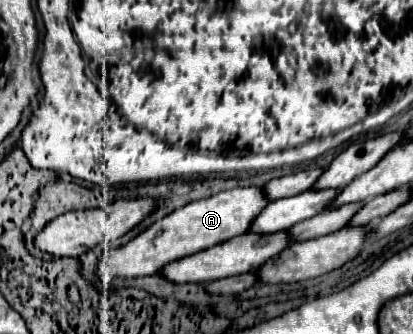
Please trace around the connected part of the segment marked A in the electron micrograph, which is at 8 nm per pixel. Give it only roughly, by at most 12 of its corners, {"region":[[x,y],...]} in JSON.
{"region":[[233,188],[153,222],[99,258],[105,286],[249,230],[269,200]]}

